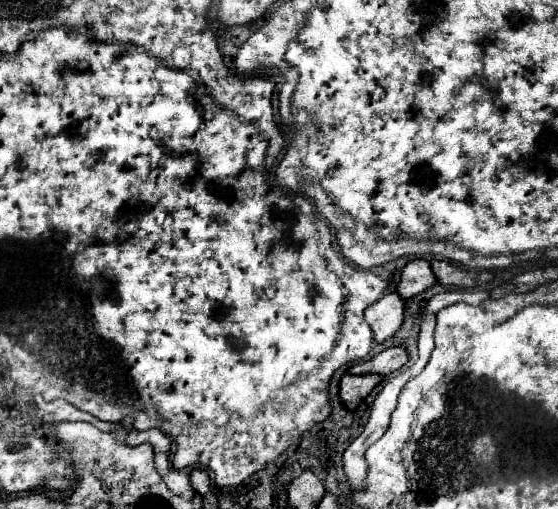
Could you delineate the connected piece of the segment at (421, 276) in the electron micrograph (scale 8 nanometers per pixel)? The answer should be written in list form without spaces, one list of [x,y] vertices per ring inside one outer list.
[[[417,258],[417,260],[411,260],[403,272],[401,272],[401,282],[397,286],[397,292],[403,300],[409,300],[417,294],[421,294],[423,290],[427,290],[429,286],[433,286],[437,280],[431,272],[431,266],[427,260],[423,258]]]

